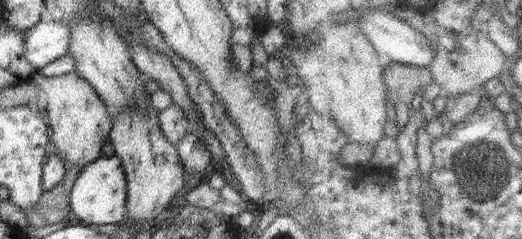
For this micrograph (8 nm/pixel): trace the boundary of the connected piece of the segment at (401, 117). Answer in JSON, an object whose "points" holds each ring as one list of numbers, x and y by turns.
{"points":[[395,61,386,68,386,82,397,110,394,117,402,132,412,120,410,107,419,90,436,83,434,74,430,67,415,67]]}

